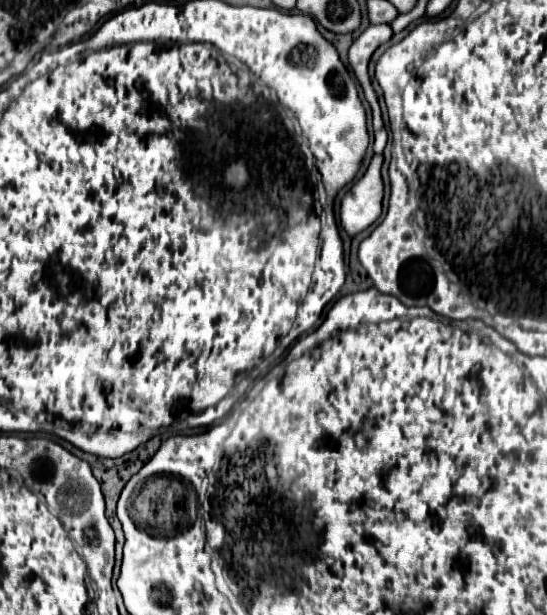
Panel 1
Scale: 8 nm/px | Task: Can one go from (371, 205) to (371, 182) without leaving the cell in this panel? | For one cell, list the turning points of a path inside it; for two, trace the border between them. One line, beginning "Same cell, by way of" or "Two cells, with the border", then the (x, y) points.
Same cell, by way of (375, 193)

